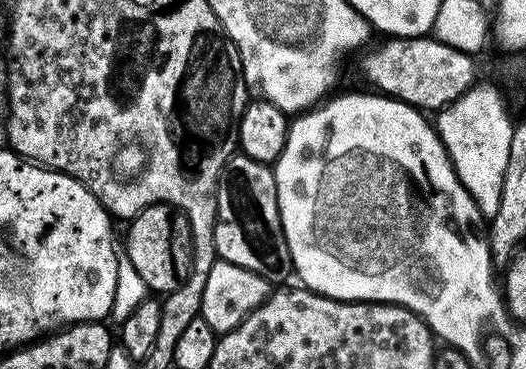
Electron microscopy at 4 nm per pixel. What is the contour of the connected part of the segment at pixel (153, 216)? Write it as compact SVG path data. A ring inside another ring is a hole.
M156 204L144 206L130 219L129 225L125 256L133 264L133 272L145 280L148 291L159 296L173 293L191 268L191 230L185 230L191 228L189 220L173 206Z

